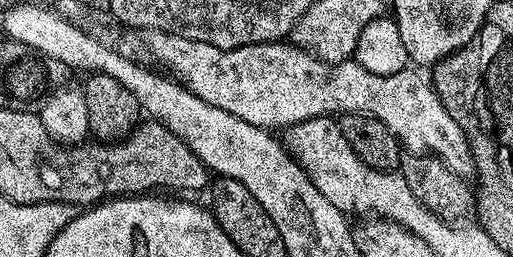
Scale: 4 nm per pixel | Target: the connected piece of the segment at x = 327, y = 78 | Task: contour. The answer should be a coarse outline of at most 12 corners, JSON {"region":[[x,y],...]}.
{"region":[[150,32],[204,102],[280,130],[361,112],[407,153],[475,175],[431,81],[329,64],[290,42]]}

